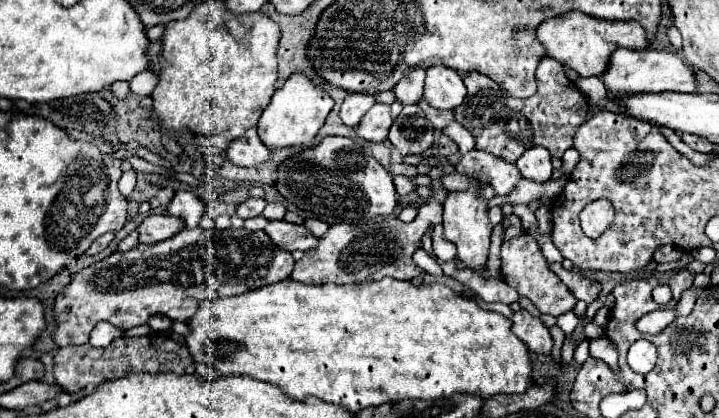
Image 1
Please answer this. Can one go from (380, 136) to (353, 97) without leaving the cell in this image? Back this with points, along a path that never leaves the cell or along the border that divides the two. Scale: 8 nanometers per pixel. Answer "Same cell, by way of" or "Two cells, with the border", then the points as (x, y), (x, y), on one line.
Two cells, with the border (354, 130), (360, 124), (364, 114), (377, 103)

